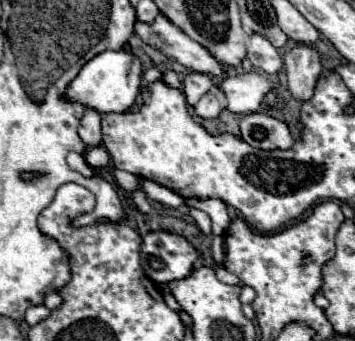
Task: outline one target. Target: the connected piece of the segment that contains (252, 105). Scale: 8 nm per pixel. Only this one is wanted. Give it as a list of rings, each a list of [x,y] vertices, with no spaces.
[[[256,70],[226,78],[222,82],[222,92],[228,102],[226,108],[230,112],[238,112],[238,114],[258,112],[264,98],[270,92],[274,92],[278,86],[280,86],[278,78],[268,76],[268,74],[260,74]]]

